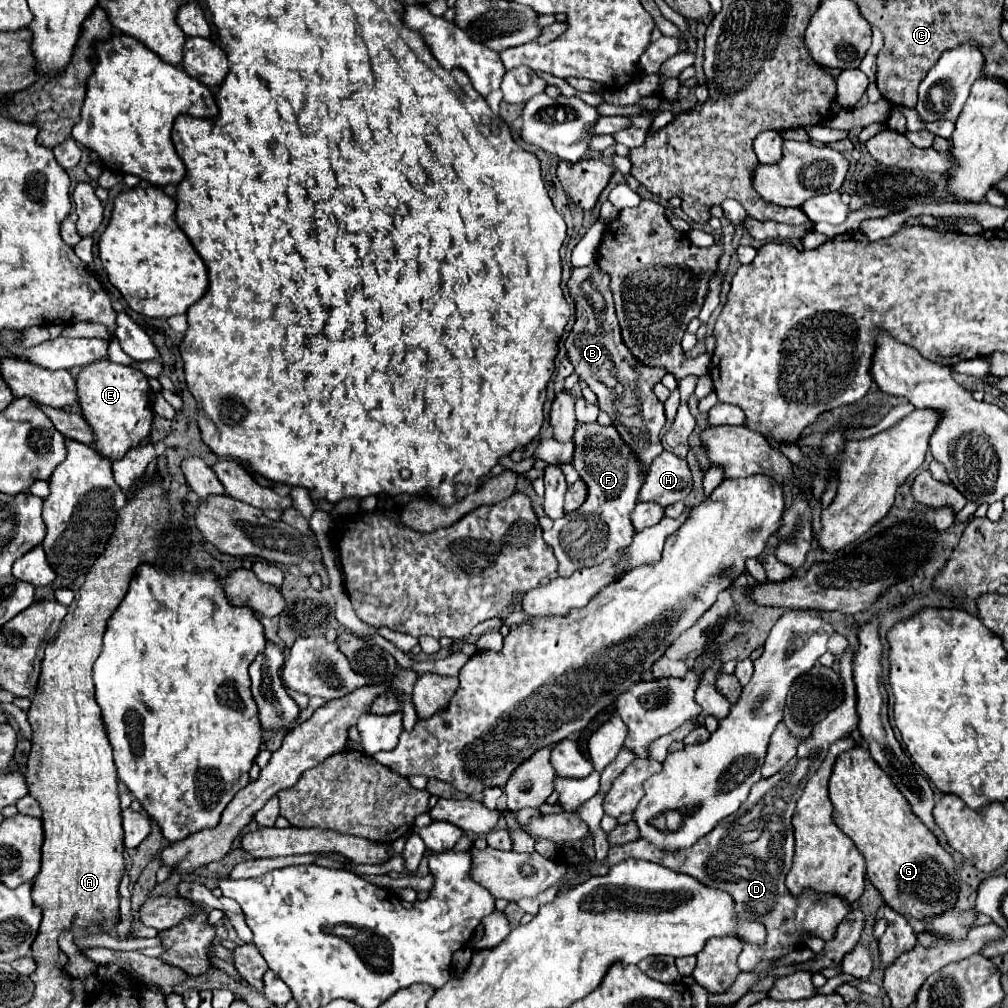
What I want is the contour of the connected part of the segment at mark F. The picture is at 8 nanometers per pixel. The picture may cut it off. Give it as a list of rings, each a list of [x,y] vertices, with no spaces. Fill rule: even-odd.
[[[598,421],[578,423],[572,441],[574,441],[572,465],[578,471],[580,479],[586,483],[588,495],[586,495],[586,501],[576,511],[566,513],[562,519],[556,519],[554,527],[550,531],[544,531],[544,541],[554,549],[554,555],[558,559],[558,575],[560,577],[570,577],[574,571],[598,565],[604,559],[616,559],[618,557],[616,551],[620,547],[626,547],[628,543],[632,543],[632,535],[636,531],[630,521],[630,511],[638,503],[638,491],[640,491],[644,477],[646,477],[644,465],[634,455],[634,451],[620,439],[620,433],[612,425],[604,427]]]

